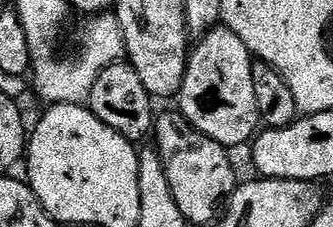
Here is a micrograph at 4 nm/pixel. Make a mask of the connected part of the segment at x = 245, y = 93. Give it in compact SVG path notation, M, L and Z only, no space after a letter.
M218 26L192 45L189 62L185 65L185 77L179 93L181 115L187 118L187 122L191 122L191 126L195 126L195 130L207 134L207 138L215 138L215 142L230 150L236 150L240 144L248 145L259 132L255 86L251 83L251 70L254 63L254 57L249 55L247 46L239 42L236 34L227 27Z

